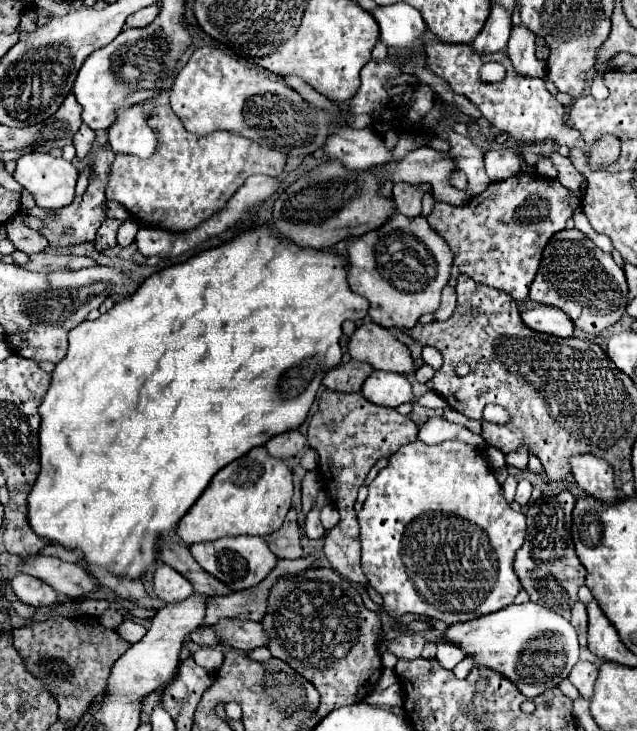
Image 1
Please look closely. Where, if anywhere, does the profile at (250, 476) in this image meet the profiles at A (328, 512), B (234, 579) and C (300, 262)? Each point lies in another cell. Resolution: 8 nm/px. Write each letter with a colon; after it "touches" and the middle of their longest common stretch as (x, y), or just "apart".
A: apart
B: touches (227, 536)
C: touches (210, 482)

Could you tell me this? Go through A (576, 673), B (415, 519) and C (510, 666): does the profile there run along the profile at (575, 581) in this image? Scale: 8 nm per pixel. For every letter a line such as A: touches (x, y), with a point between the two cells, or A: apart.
A: apart
B: touches (516, 551)
C: touches (549, 608)

